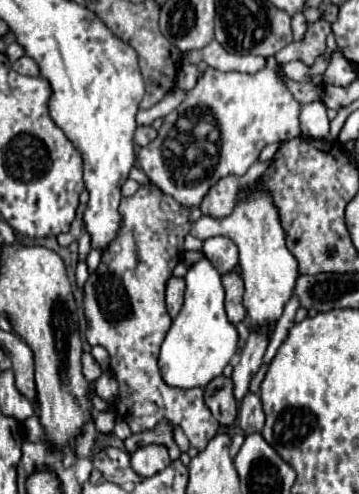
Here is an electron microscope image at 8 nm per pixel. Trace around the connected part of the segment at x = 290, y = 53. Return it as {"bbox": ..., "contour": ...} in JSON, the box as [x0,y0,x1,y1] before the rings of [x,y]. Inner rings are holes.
{"bbox":[275,20,331,64],"contour":[[[319,20],[315,24],[309,24],[307,34],[301,42],[291,42],[289,46],[285,46],[281,52],[275,54],[277,62],[287,64],[291,60],[301,60],[305,64],[313,64],[319,54],[329,56],[327,46],[325,46],[325,38],[329,32],[331,32],[331,24],[327,20]]]}

